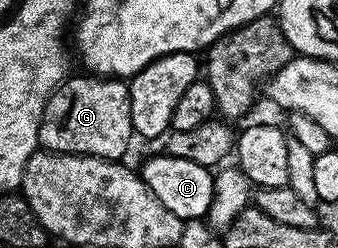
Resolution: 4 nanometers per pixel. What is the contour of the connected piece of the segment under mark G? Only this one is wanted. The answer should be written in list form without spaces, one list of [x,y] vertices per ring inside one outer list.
[[[101,75],[67,76],[51,93],[40,119],[38,144],[47,153],[75,153],[118,161],[136,134],[132,127],[130,86],[125,80]]]

